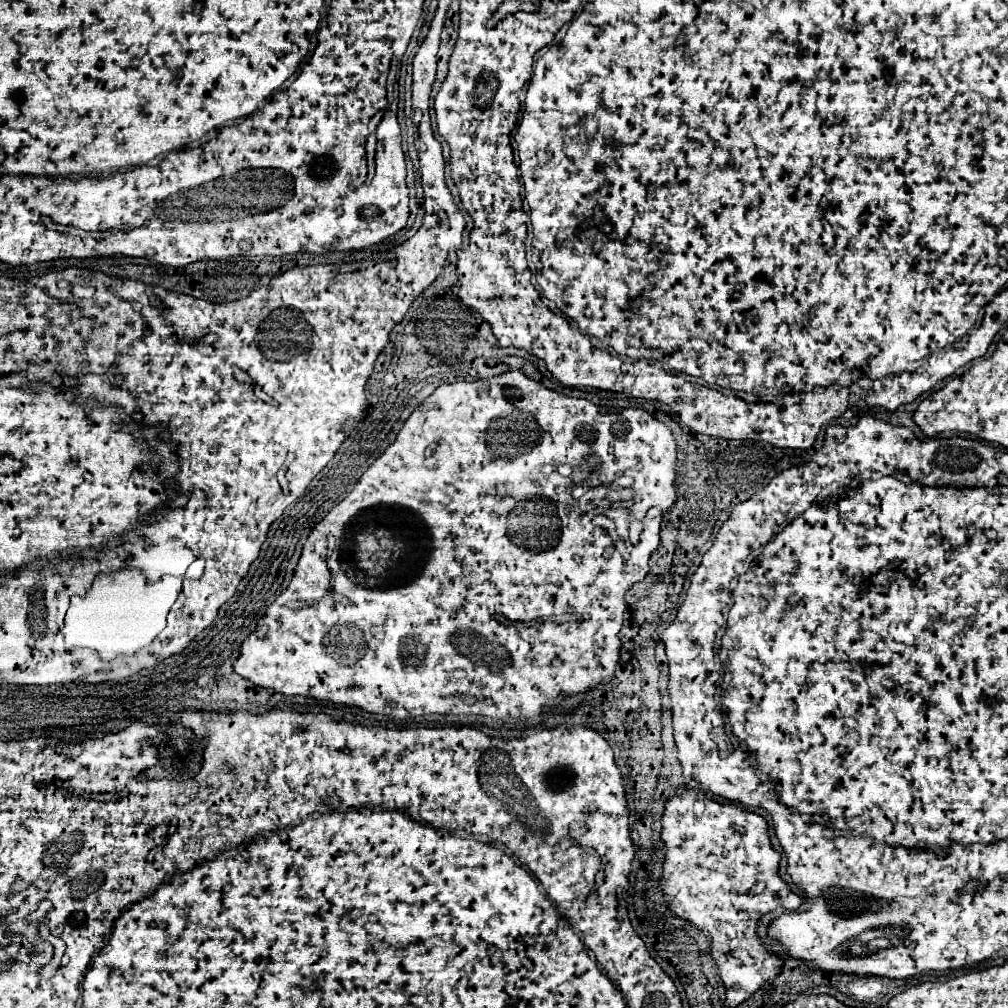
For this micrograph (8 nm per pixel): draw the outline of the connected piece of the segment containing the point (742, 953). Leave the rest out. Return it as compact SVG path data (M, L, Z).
M677 791L675 797L669 799L667 809L663 813L663 829L661 839L665 841L667 857L663 867L661 889L667 897L669 909L691 921L693 927L701 929L703 935L711 939L711 957L721 969L721 979L727 989L727 1005L737 1007L745 999L749 999L765 981L773 979L779 973L784 961L761 945L755 935L757 921L767 911L777 907L797 909L801 899L793 895L787 883L779 877L779 859L781 855L771 847L767 821L751 811L738 808L733 804L721 804L713 799L707 801L701 791Z

